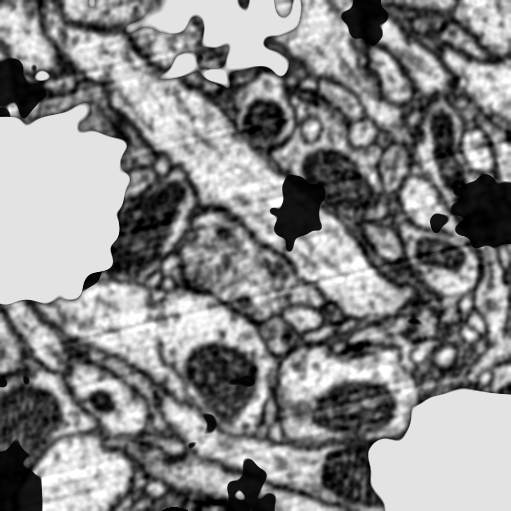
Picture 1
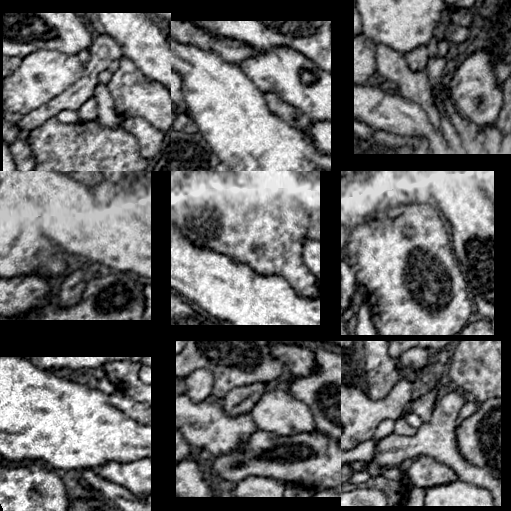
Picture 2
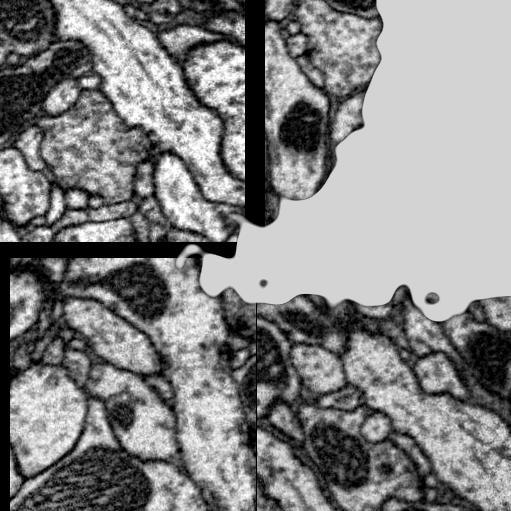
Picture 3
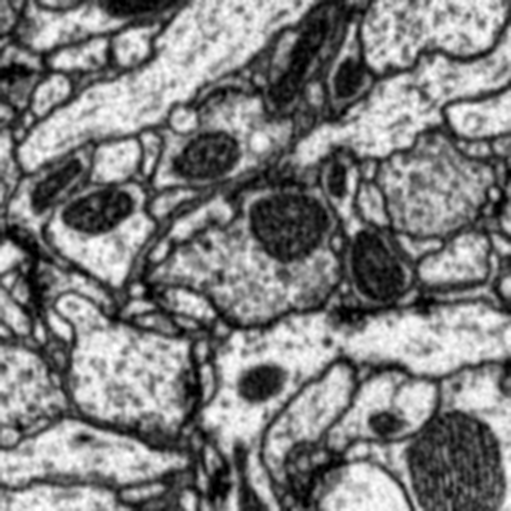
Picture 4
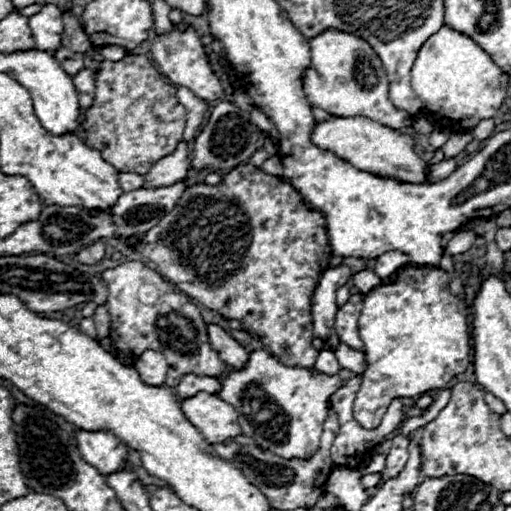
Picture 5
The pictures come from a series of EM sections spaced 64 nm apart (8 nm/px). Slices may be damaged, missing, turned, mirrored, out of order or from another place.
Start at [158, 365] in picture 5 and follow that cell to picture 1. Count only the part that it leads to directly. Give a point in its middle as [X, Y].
[360, 134]

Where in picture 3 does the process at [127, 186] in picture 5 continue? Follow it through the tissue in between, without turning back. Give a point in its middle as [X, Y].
[86, 82]

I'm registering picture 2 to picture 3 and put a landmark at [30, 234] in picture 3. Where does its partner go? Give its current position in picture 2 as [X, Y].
[112, 58]

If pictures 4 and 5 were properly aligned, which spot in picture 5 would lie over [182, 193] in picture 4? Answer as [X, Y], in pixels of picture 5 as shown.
[222, 346]

